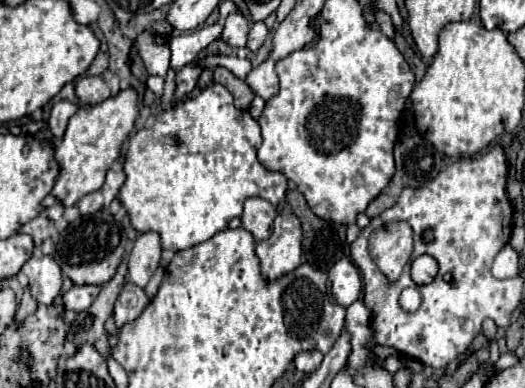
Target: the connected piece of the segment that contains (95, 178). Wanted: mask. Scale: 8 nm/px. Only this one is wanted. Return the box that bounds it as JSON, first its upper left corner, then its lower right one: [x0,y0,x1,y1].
[51,89,137,207]

